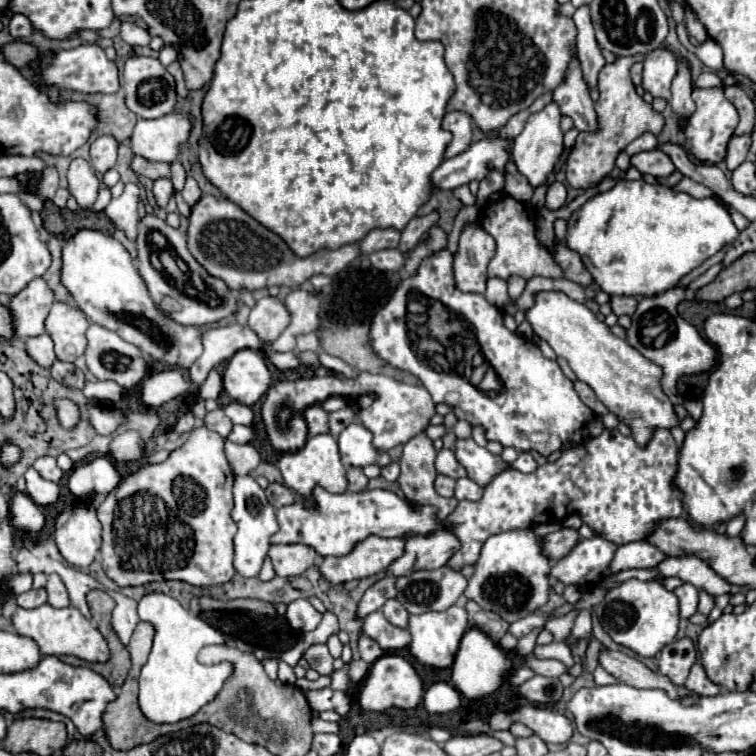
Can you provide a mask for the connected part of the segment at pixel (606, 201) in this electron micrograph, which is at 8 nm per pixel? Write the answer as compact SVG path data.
M620 180L614 188L606 190L606 192L600 192L596 194L594 198L590 198L582 208L578 208L576 212L572 212L572 216L568 218L568 230L566 230L566 246L574 252L580 254L582 258L582 264L586 266L586 270L592 274L594 278L594 284L610 294L610 296L656 296L660 292L666 292L668 288L676 286L686 274L690 274L692 270L696 270L704 260L708 260L710 256L714 256L724 244L732 244L734 240L738 238L738 230L728 214L726 208L722 208L716 200L712 198L704 198L704 200L698 200L698 198L692 198L690 194L686 192L676 192L672 188L666 188L666 186L660 186L660 184L648 184L644 180Z

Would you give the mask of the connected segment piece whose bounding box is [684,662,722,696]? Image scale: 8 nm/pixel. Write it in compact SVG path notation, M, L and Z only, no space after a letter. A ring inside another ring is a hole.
M696 662L690 670L690 676L684 684L686 688L690 688L692 692L700 694L700 696L716 696L722 692L722 686L720 684L714 684L708 676L706 676L706 670L702 668L700 662Z

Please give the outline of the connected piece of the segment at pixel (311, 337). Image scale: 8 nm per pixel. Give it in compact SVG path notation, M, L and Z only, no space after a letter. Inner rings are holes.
M310 332L310 334L302 334L302 336L298 336L298 340L296 340L296 348L298 348L298 350L320 350L318 334Z

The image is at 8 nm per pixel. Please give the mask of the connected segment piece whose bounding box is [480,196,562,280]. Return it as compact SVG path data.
M502 196L500 200L488 204L486 214L480 216L480 222L496 240L496 254L488 264L488 276L500 276L502 280L506 280L510 274L518 274L524 280L530 280L534 276L562 278L560 266L554 262L550 252L542 248L536 240L536 214L530 204L522 204L512 196Z

